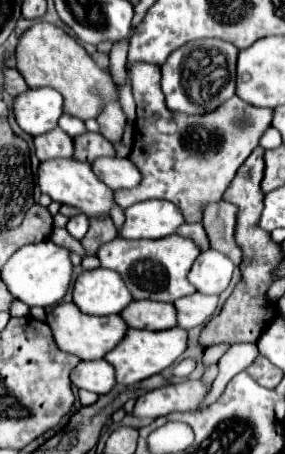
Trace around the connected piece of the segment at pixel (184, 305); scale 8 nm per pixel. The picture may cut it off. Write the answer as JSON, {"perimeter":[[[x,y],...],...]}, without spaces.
{"perimeter":[[[194,293],[194,295],[174,301],[176,315],[178,315],[178,327],[188,331],[196,325],[206,323],[214,315],[216,305],[218,305],[218,297],[206,297],[202,293]]]}

